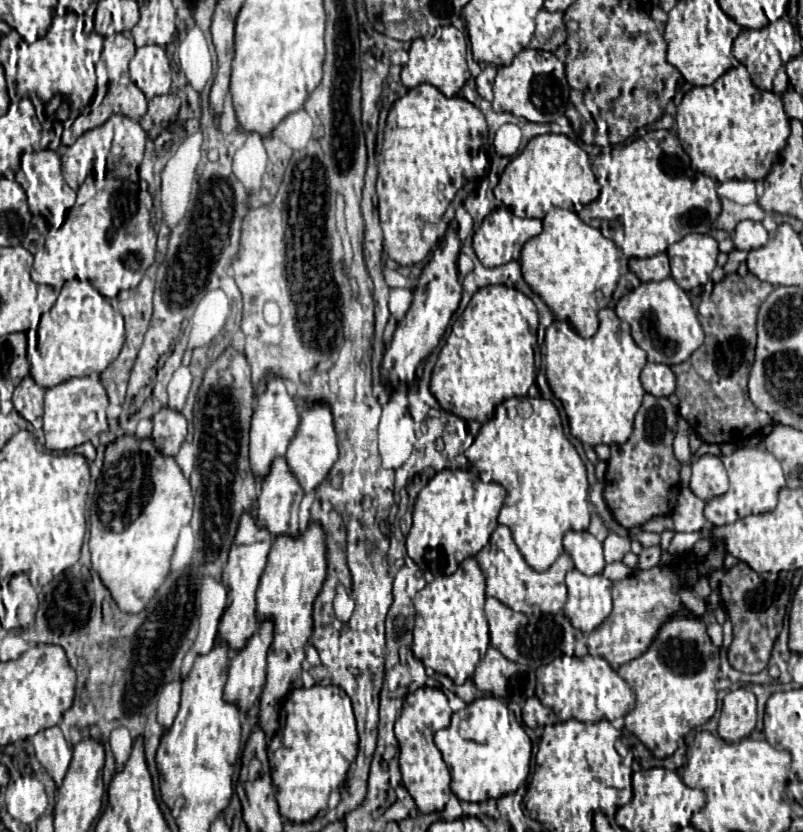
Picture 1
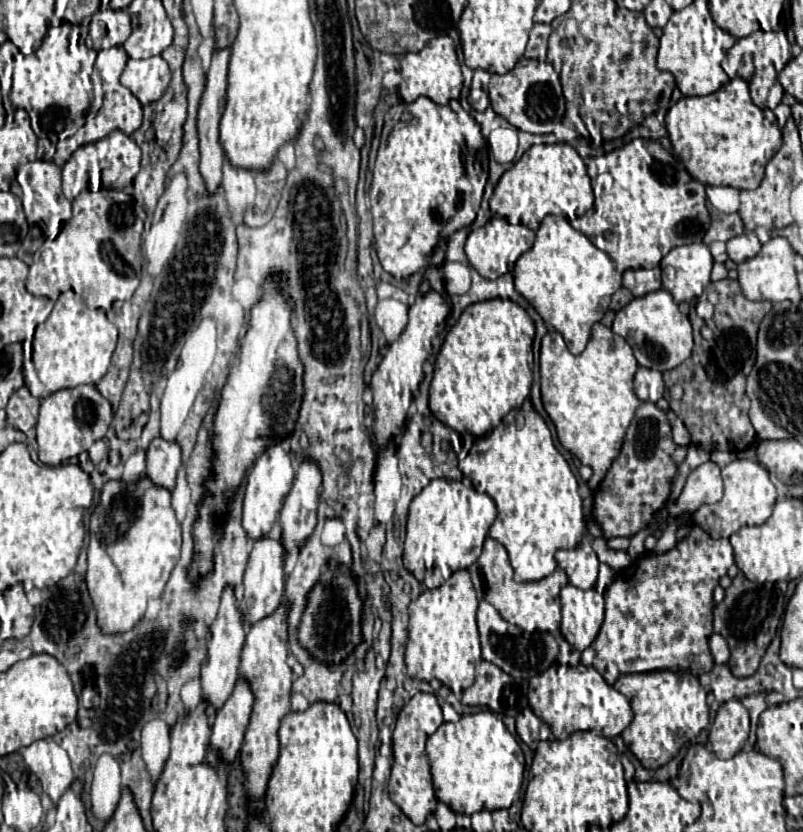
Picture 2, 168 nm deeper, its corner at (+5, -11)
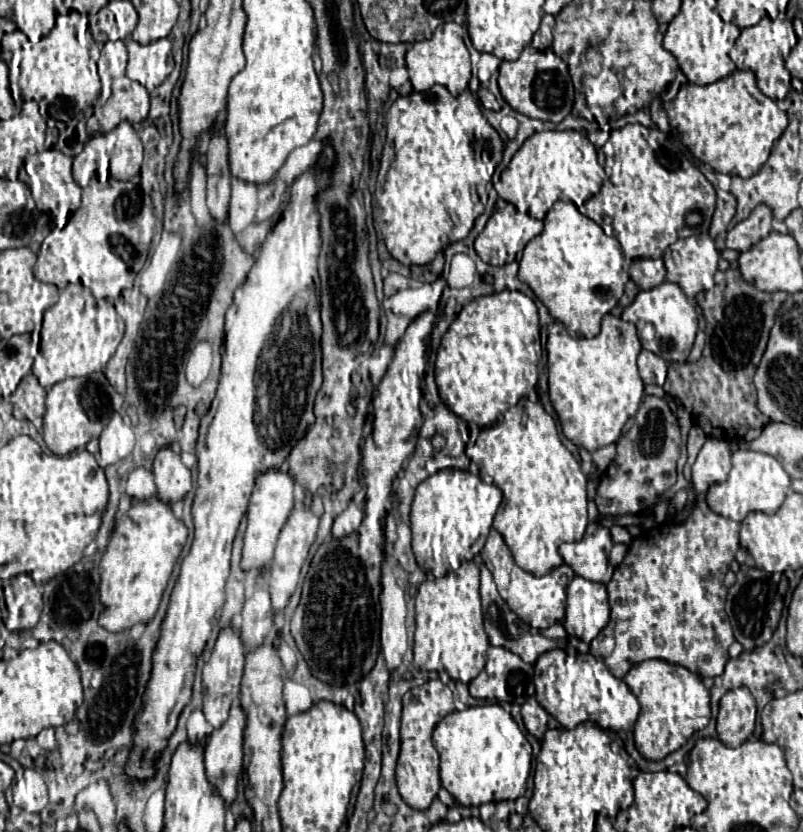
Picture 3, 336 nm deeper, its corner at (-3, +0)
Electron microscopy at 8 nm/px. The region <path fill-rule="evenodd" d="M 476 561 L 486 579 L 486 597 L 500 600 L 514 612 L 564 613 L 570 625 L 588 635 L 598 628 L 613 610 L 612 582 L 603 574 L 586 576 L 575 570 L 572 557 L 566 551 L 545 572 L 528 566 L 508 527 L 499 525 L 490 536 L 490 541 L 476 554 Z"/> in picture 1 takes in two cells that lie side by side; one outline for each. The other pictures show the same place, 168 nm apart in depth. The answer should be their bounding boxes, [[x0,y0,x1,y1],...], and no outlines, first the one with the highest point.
[[476,525,575,614],[562,570,613,635]]

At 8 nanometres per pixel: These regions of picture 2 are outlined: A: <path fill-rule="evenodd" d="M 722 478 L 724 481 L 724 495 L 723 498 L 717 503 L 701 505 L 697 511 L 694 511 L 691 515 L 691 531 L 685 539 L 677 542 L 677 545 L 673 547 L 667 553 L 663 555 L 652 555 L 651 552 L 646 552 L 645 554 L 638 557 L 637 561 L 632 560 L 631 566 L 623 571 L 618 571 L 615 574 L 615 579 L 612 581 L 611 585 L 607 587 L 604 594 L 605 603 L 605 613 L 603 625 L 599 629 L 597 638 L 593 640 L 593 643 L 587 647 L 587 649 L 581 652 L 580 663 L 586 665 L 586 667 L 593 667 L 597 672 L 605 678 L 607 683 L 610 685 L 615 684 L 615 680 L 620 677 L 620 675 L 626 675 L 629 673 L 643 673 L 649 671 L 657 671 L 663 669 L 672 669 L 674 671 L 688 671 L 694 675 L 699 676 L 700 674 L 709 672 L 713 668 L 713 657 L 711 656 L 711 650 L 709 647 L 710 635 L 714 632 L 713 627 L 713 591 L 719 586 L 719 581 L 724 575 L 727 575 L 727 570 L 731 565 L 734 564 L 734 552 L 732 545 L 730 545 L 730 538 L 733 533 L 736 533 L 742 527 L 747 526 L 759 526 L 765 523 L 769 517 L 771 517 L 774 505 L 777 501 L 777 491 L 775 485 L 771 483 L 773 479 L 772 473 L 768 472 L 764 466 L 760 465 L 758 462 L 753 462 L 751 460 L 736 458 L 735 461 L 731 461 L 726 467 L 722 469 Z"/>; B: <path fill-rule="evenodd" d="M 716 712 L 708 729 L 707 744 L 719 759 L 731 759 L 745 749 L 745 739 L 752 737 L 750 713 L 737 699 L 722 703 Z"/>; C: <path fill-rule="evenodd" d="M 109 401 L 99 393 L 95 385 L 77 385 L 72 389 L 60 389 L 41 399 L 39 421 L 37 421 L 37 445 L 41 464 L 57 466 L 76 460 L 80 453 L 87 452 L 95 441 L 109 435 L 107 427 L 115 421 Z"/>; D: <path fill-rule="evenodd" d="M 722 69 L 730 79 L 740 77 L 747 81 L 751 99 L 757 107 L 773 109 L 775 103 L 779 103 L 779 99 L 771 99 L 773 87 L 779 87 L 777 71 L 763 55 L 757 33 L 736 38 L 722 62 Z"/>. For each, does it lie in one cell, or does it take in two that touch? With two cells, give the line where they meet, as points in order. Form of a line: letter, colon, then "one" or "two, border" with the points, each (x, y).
A: two, border (692, 525), (700, 526), (713, 538), (729, 538)
B: one
C: one
D: one

